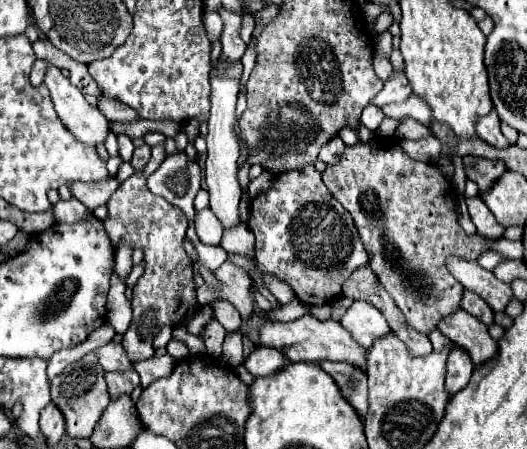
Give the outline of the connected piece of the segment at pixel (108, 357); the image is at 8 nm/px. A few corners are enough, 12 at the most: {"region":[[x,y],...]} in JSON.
{"region":[[113,340],[97,348],[103,370],[129,370],[131,360]]}

